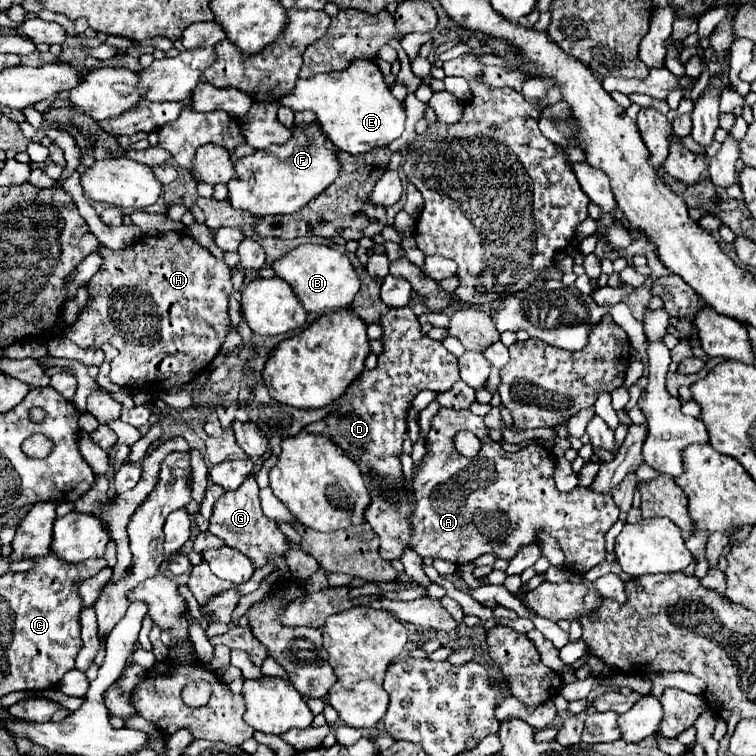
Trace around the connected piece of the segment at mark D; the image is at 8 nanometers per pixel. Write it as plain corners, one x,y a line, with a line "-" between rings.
397,308
391,310
387,316
383,316
381,326
385,330
383,336
383,354
379,356
379,364
375,370
365,370
359,380
355,380
355,384
351,384
351,388
347,390
347,394
343,396
347,402
331,412
325,422
327,428
323,430
325,436
329,436
351,460
355,460
361,470
371,470
381,478
381,486
385,490
385,496
389,498
391,488
399,488
403,484
403,474
401,474
401,462
399,462
399,454
403,452
403,434
405,434
405,416
407,416
407,406
409,402
421,392
421,390
433,390
433,392
445,392
449,390
457,380
459,380
459,368
457,368
457,358
453,354
449,354
441,342
431,340
429,336
425,336
421,332
421,324
415,316
415,312
411,308

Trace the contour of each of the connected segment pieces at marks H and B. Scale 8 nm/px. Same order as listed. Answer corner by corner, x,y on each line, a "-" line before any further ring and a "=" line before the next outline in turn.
167,232
161,238
143,236
141,240
133,242
131,246
127,246
119,252
113,252
113,250
101,246
99,254
105,258
105,264
89,282
89,292
91,292
89,306
83,308
83,312
79,314
79,320
65,330
65,336
81,348
101,348
101,344
105,344
105,342
115,346
119,350
119,356
115,360
111,360
111,380
119,386
131,388
133,392
163,392
163,390
171,390
175,386
189,384
199,372
203,372
209,366
209,362
213,362
213,358
221,350
221,346
225,342
225,336
229,332
229,294
231,294
231,288
233,288
229,266
225,262
217,260
209,250
199,246
191,236
181,234
181,232
=
301,244
283,258
279,258
273,264
273,270
279,278
293,284
293,290
297,292
299,300
307,308
309,314
325,314
331,310
343,310
353,304
355,294
361,288
361,280
349,262
349,258
329,246
319,244

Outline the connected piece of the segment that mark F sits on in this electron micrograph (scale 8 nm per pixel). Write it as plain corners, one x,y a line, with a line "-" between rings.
317,122
293,126
291,132
287,144
273,144
235,162
237,178
227,184
229,202
235,208
259,218
269,214
293,214
319,196
339,176
337,148
329,142

